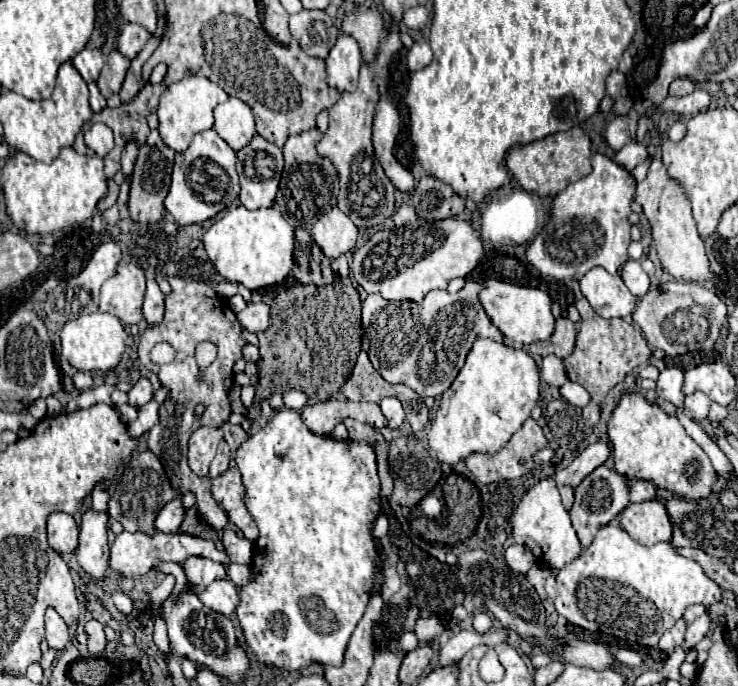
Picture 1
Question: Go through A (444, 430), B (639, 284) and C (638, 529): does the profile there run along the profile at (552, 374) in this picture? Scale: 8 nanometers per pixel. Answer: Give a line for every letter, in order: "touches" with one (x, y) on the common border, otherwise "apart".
A: touches (539, 375)
B: apart
C: apart

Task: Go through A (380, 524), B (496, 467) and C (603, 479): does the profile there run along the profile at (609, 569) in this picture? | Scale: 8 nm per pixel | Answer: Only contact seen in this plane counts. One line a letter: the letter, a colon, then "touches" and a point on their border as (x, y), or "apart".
A: apart
B: apart
C: touches (597, 532)

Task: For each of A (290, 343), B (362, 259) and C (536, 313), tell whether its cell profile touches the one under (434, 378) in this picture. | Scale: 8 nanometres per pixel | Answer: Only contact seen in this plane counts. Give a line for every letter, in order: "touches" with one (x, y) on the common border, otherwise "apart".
A: touches (361, 325)
B: touches (407, 299)
C: touches (488, 316)

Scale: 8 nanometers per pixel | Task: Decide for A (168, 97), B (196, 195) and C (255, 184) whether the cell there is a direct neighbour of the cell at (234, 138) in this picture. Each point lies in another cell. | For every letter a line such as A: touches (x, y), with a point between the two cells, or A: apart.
A: touches (213, 111)
B: touches (224, 140)
C: touches (247, 143)

